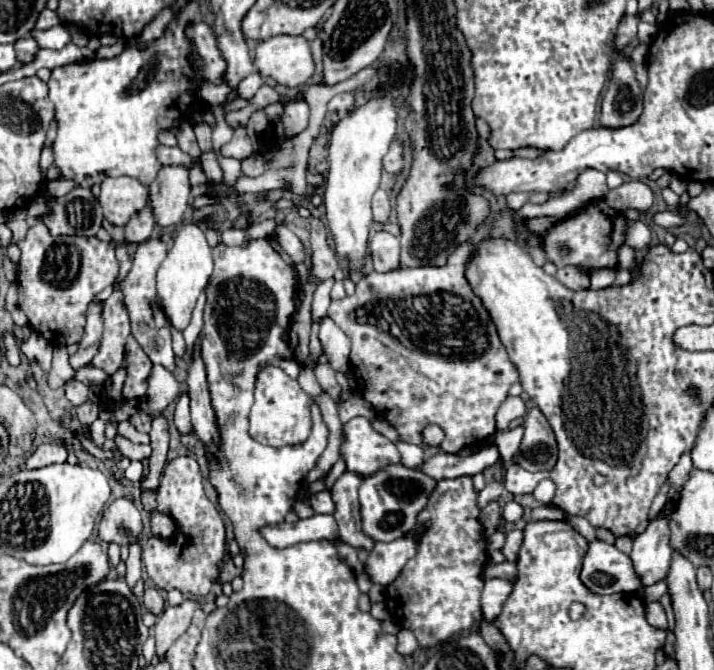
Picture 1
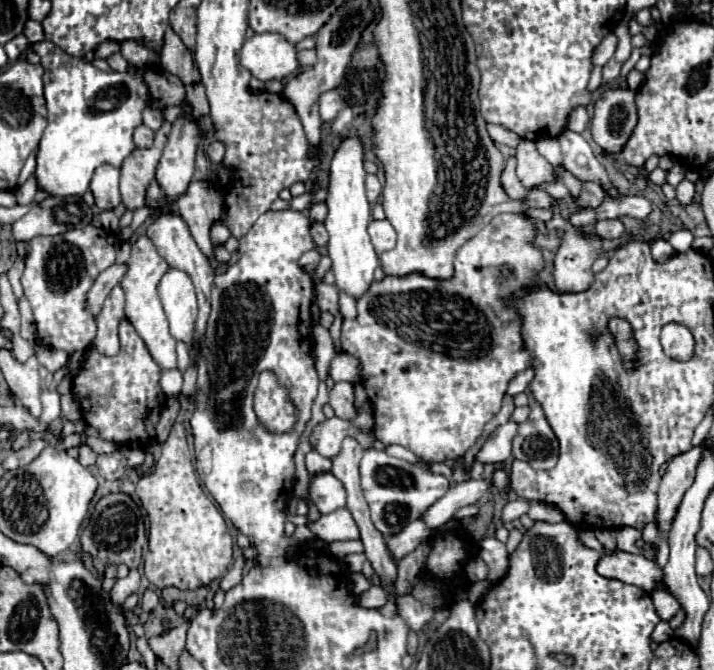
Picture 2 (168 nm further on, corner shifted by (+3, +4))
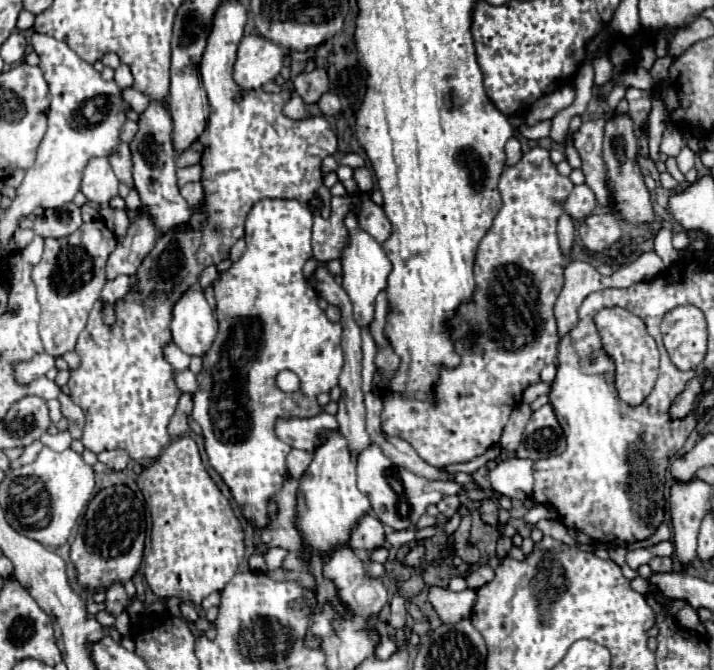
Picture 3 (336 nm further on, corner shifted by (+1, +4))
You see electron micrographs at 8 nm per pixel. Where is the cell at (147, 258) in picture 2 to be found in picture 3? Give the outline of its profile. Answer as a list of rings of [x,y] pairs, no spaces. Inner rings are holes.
[[[167,342],[167,344],[163,346],[163,354],[165,354],[165,360],[173,366],[175,372],[187,370],[187,366],[189,366],[189,356],[183,354],[173,342]]]

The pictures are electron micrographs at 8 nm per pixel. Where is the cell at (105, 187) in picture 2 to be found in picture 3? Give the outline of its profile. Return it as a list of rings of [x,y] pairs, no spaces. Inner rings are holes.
[[[93,158],[87,164],[81,182],[81,192],[87,196],[87,200],[97,202],[99,206],[107,206],[109,200],[117,196],[117,188],[119,188],[119,180],[111,170],[109,160]]]

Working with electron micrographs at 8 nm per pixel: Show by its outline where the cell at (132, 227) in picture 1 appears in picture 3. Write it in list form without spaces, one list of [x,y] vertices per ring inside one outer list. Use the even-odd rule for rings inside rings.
[[[123,142],[119,144],[119,150],[115,150],[115,154],[109,156],[109,162],[119,178],[119,182],[123,182],[125,186],[129,186],[133,190],[133,162],[131,162],[131,150],[129,150],[129,144]]]

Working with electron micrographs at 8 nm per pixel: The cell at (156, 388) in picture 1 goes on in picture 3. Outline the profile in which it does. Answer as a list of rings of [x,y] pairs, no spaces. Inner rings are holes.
[[[191,370],[177,372],[177,374],[173,376],[173,380],[175,380],[175,384],[177,384],[177,388],[179,388],[181,392],[193,394],[193,392],[197,390],[197,378],[195,378],[195,374],[193,374]]]

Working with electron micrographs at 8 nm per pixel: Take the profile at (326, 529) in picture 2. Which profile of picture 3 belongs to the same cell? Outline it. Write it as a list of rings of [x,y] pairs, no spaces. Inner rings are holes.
[[[363,514],[349,534],[349,546],[353,550],[373,550],[375,546],[389,546],[385,542],[385,526],[375,518],[375,514]]]

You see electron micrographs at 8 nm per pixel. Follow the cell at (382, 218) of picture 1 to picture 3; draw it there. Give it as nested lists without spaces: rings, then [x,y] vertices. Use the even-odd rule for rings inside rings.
[[[357,168],[355,170],[355,180],[357,180],[357,186],[363,190],[363,192],[371,192],[373,190],[373,176],[367,168]]]

